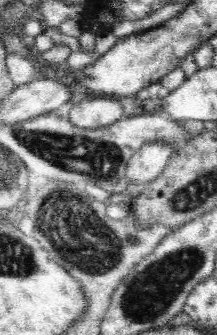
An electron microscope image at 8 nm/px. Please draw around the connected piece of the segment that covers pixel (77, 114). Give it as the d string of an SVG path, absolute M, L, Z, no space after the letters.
M90 96L73 105L68 119L77 128L105 128L124 117L118 99Z

